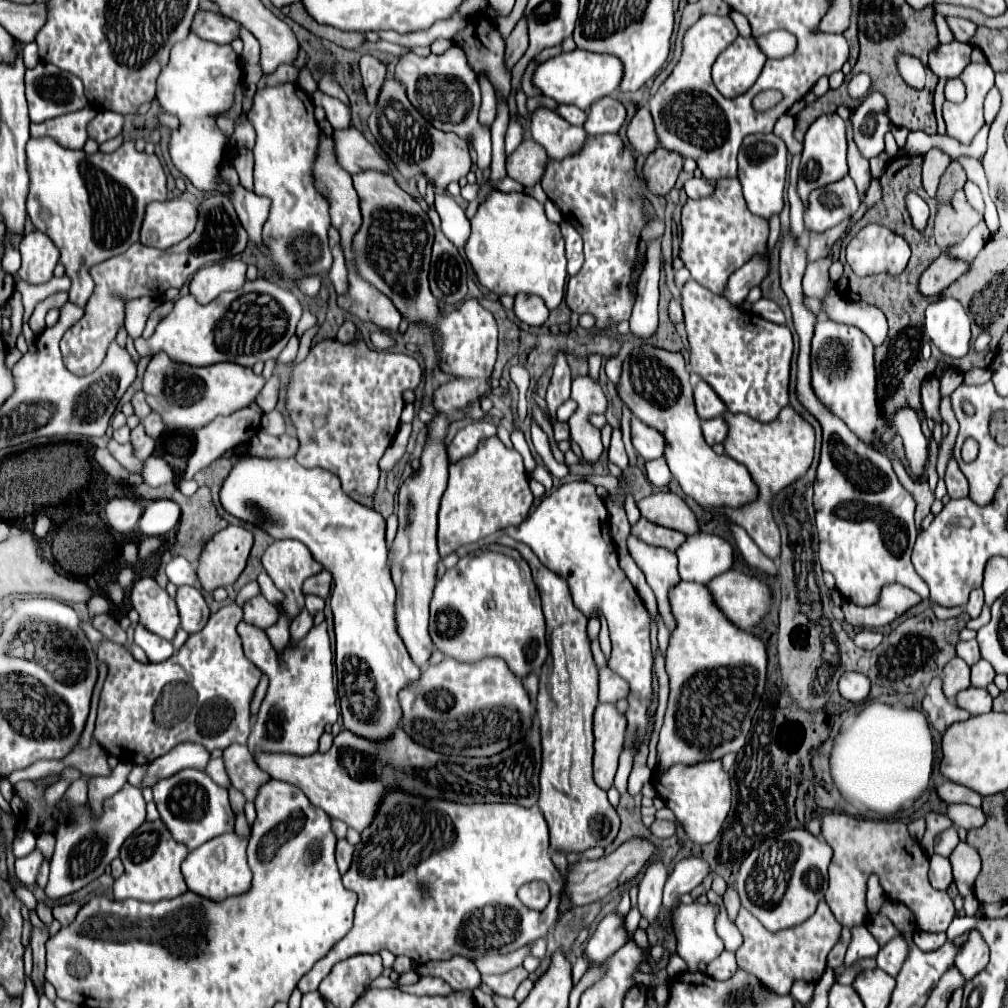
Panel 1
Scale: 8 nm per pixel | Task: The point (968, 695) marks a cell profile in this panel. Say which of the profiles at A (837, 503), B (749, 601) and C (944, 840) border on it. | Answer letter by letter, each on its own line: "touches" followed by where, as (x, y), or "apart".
A: apart
B: apart
C: apart

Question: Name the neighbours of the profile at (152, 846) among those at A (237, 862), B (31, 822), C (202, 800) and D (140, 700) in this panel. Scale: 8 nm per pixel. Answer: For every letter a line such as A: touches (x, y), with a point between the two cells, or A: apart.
A: touches (182, 872)
B: touches (128, 836)
C: touches (172, 836)
D: apart

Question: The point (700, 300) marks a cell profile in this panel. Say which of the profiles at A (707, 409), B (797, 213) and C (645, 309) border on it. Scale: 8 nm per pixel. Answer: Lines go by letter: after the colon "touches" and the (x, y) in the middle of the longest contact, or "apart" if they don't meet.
A: touches (713, 390)
B: apart
C: apart

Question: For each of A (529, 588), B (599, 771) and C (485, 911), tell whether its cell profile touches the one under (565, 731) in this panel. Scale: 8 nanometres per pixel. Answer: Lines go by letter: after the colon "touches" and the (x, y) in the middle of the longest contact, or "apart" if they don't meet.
A: touches (539, 596)
B: touches (593, 751)
C: touches (547, 826)

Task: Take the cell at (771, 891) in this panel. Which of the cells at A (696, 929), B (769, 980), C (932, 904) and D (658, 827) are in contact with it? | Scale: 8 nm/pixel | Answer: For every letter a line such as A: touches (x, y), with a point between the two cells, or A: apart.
A: apart
B: touches (784, 928)
C: touches (828, 864)
D: apart

